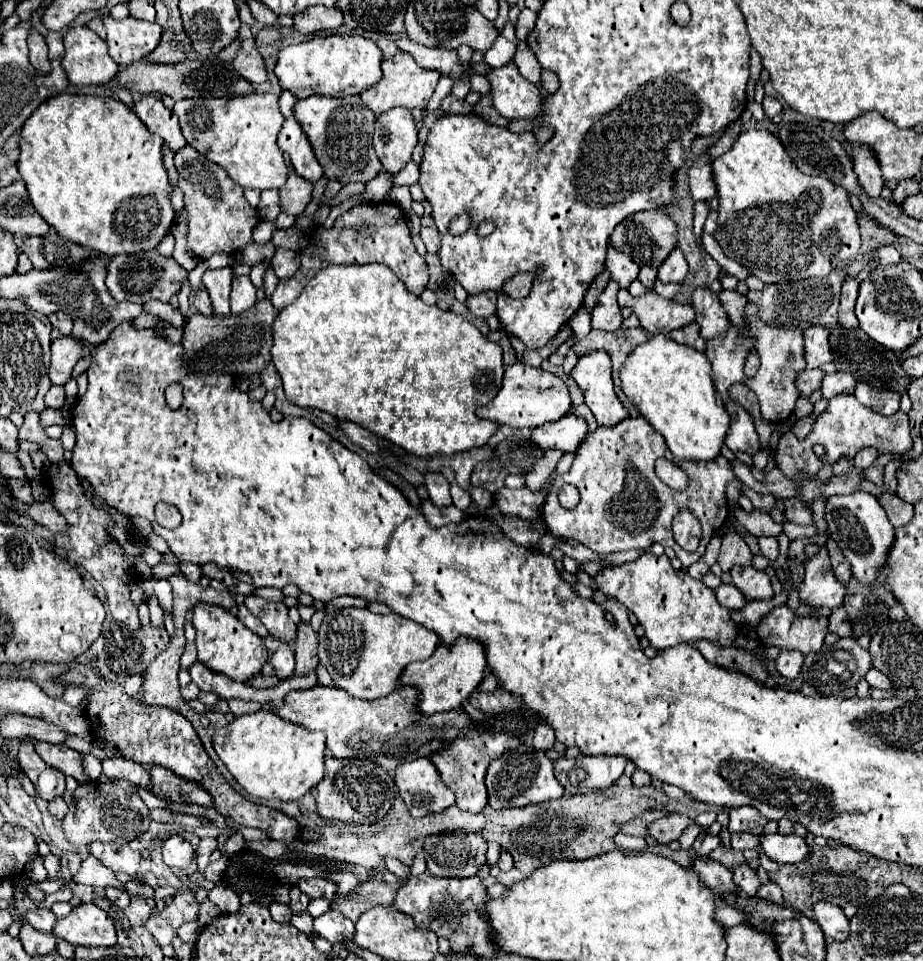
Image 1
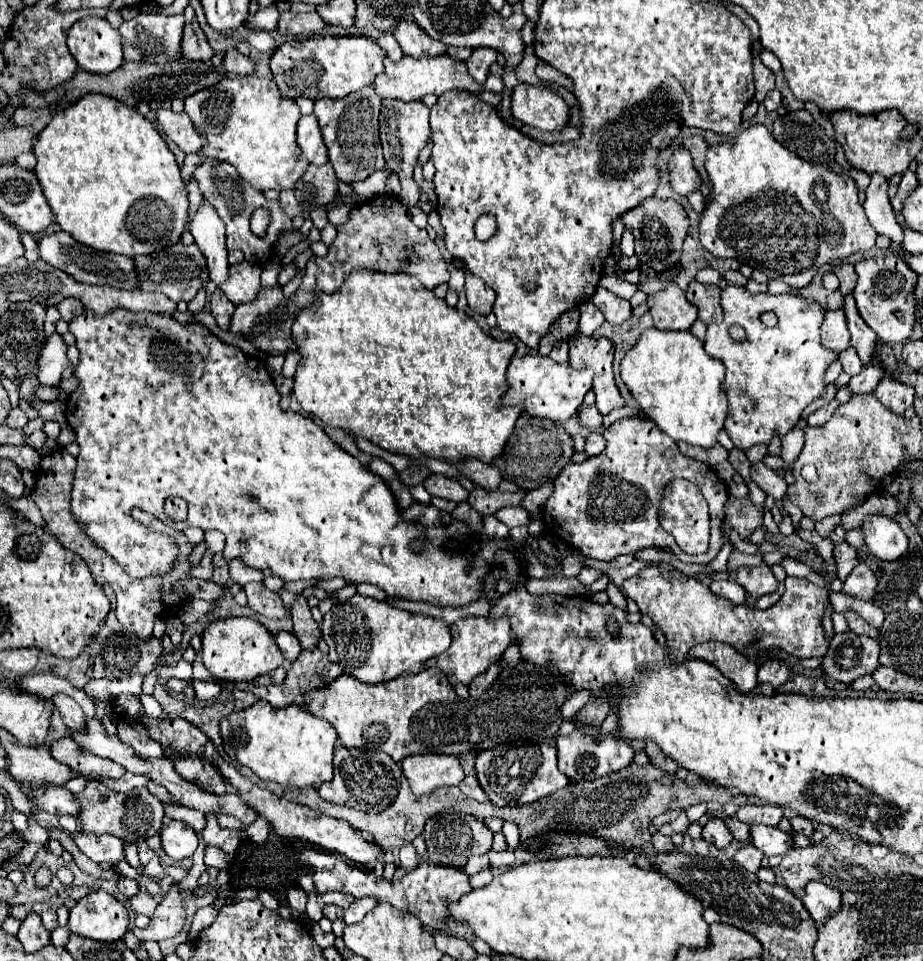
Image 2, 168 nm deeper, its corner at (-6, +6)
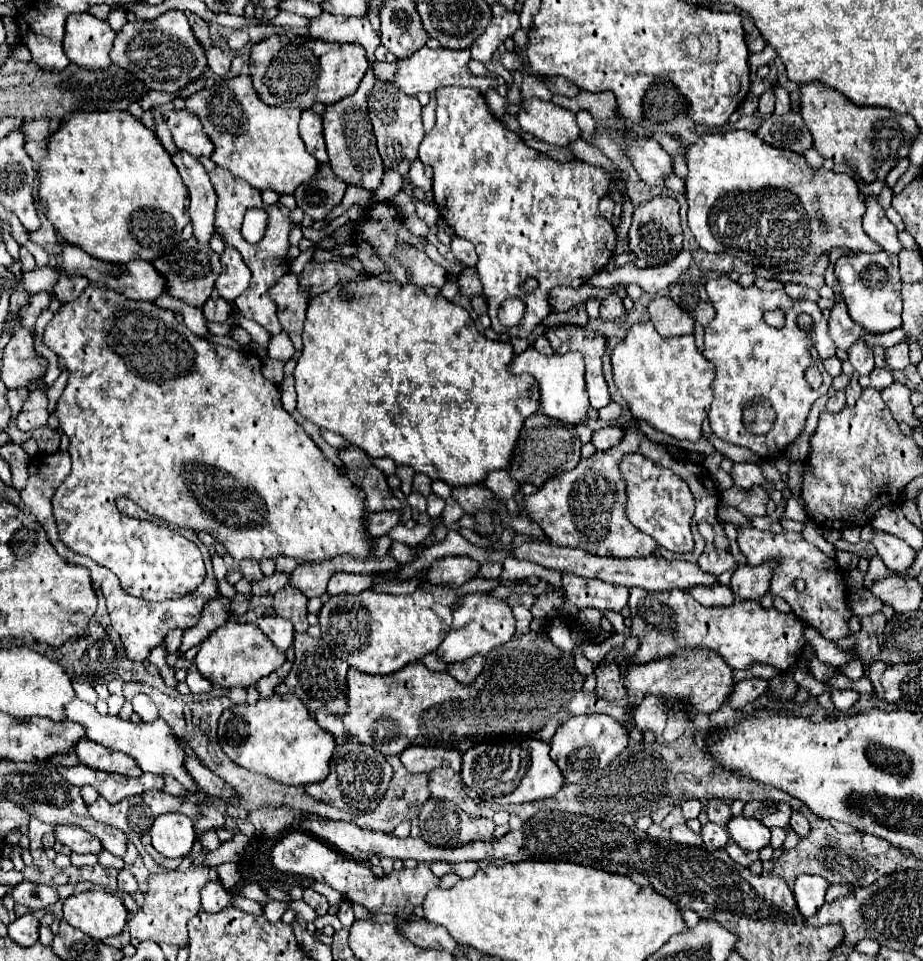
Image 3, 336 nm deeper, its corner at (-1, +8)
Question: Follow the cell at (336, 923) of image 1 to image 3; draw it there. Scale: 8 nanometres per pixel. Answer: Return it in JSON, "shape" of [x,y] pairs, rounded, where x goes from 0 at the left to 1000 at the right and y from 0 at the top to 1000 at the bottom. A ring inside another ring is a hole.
{"shape":[[[330,923],[330,925],[328,925],[328,938],[330,938],[333,942],[337,942],[337,944],[343,948],[343,952],[352,952],[354,946],[356,946],[354,935],[352,935],[350,931],[341,929],[337,923]]]}

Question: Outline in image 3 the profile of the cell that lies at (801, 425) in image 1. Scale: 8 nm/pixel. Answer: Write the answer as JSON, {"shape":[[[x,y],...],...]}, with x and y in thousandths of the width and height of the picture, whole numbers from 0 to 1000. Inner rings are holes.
{"shape":[[[907,407],[900,415],[898,415],[898,419],[896,419],[896,428],[898,430],[907,430],[907,428],[911,428],[915,424],[915,407]]]}

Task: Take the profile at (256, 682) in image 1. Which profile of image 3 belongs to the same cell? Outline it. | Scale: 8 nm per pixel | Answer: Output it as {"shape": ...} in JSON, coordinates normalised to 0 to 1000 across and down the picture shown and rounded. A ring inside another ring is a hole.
{"shape":[[[311,688],[309,692],[304,692],[302,696],[298,696],[294,702],[289,702],[289,704],[283,707],[283,709],[278,709],[278,711],[276,711],[276,717],[283,721],[283,725],[296,723],[296,721],[298,721],[298,715],[311,704],[313,698],[315,698],[315,690]]]}

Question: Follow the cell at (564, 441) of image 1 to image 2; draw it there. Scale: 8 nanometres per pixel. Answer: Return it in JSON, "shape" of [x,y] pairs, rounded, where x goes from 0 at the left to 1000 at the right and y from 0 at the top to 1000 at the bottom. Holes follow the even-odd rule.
{"shape":[[[633,419],[633,421],[626,426],[624,434],[626,434],[628,444],[633,444],[633,446],[646,448],[646,446],[652,442],[652,432],[650,432],[650,428],[646,426],[646,421],[635,421],[635,419]]]}

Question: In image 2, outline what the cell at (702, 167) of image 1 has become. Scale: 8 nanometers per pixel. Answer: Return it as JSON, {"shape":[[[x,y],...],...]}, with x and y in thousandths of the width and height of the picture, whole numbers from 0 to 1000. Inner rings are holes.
{"shape":[[[735,153],[730,157],[730,163],[728,163],[724,176],[726,176],[726,193],[735,203],[745,203],[745,201],[758,197],[761,184],[752,174],[752,168],[750,168],[750,161],[745,155]]]}

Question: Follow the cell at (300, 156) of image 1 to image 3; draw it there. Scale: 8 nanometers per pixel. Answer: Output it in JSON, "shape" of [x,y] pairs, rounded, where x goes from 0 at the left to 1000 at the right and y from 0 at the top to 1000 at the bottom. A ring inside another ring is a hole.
{"shape":[[[328,116],[326,128],[324,128],[326,145],[330,147],[335,159],[348,168],[354,170],[354,155],[352,155],[352,145],[350,145],[350,124],[341,116]]]}

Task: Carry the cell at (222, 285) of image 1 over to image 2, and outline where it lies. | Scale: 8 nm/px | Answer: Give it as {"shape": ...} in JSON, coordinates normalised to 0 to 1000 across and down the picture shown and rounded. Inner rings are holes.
{"shape":[[[219,209],[215,222],[208,228],[206,240],[219,265],[223,265],[228,292],[241,297],[247,290],[247,282],[249,282],[247,261],[243,251],[243,232],[225,209]]]}

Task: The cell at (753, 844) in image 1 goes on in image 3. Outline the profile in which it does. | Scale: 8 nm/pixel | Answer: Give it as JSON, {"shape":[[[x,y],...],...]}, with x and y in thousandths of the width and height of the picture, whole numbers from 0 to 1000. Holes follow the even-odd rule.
{"shape":[[[768,831],[766,848],[768,848],[768,854],[785,861],[788,854],[792,852],[792,840],[788,836],[781,836],[781,831]]]}

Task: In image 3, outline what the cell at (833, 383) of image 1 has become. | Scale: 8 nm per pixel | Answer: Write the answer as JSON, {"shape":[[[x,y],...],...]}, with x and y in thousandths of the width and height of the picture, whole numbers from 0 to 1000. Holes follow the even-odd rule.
{"shape":[[[948,382],[941,390],[931,392],[931,399],[933,399],[935,405],[937,403],[946,403],[946,405],[954,407],[954,405],[959,405],[959,403],[963,403],[967,399],[967,390],[965,390],[963,384],[950,384]]]}

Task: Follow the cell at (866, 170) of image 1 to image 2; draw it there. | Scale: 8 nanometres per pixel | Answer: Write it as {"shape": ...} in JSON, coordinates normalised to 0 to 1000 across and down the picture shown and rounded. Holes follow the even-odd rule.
{"shape":[[[943,182],[943,193],[938,197],[938,209],[936,220],[940,224],[943,234],[949,238],[949,242],[964,247],[966,251],[977,251],[977,236],[973,234],[964,207],[962,207],[962,188],[956,186],[956,182]]]}

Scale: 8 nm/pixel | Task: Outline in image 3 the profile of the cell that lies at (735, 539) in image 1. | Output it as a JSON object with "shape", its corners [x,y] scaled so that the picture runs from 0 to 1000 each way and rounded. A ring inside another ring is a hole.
{"shape":[[[794,505],[785,513],[781,513],[781,521],[792,528],[798,528],[807,538],[814,538],[814,536],[829,536],[833,515],[824,505],[818,505],[816,509],[798,509]]]}

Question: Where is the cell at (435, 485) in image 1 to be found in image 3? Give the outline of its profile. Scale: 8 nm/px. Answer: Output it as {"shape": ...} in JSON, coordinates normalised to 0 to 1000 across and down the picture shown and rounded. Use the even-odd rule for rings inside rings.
{"shape":[[[467,513],[465,517],[463,517],[463,532],[465,532],[465,538],[478,538],[478,534],[480,534],[480,530],[482,530],[482,521],[476,517],[476,515],[471,515],[471,513]]]}

